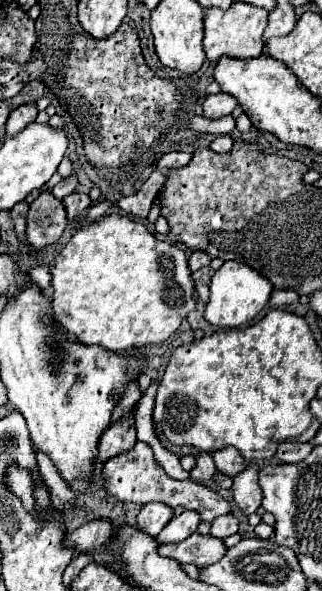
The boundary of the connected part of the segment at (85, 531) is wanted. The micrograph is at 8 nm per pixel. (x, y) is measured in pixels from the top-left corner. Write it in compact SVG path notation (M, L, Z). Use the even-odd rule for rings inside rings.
M96 519L82 527L78 527L74 533L64 537L64 547L70 547L78 553L86 553L90 549L96 549L108 541L112 533L112 525L108 519Z

